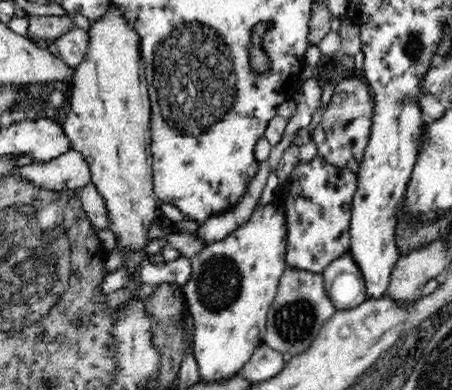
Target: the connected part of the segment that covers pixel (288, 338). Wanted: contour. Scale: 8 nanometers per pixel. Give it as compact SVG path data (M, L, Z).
M288 266L279 279L276 297L267 311L265 344L282 353L299 354L311 347L324 322L336 308L326 291L321 273L297 270Z

